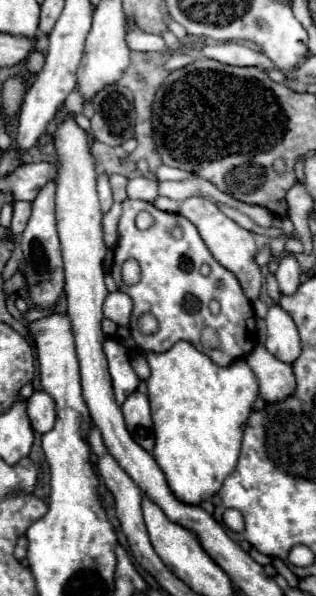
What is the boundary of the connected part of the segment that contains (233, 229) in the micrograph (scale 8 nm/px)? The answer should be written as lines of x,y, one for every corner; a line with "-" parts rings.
190,197
184,203
180,203
180,215
184,215
186,219
190,219
200,237
204,239
206,247
210,249
210,253
214,255
214,259
226,267
230,273
236,275
236,279
240,281
240,287
244,291
244,295
254,303
260,295
260,287
262,287
262,273
260,267
254,261
256,255
256,243
254,243
254,235
246,229
242,229
238,223
234,223
232,219
228,219
210,199
206,197

